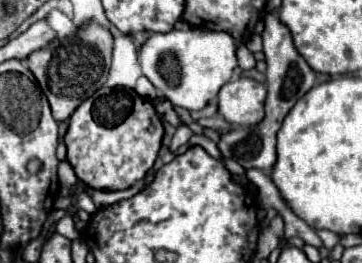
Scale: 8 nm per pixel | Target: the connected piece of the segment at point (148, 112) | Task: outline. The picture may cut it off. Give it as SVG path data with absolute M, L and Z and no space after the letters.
M116 88L100 98L84 100L76 112L70 116L70 126L64 136L68 148L68 162L74 168L78 180L96 190L126 190L144 180L146 172L154 166L160 144L162 144L162 122L150 100L138 96L134 90Z

